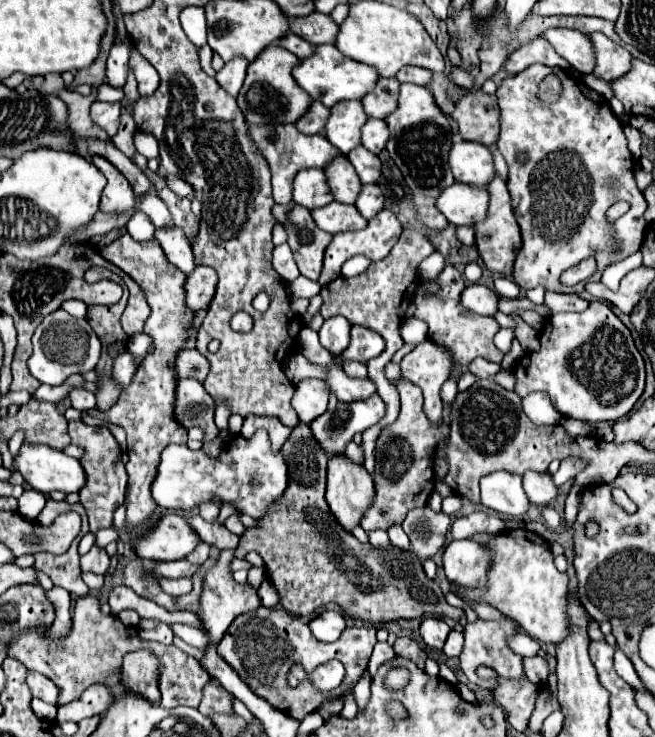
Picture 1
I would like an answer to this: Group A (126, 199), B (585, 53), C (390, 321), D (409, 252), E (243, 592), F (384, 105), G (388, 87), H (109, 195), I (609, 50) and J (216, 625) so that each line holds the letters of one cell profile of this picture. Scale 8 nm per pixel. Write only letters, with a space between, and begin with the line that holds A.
A H
B
C D
E J
F G
I

